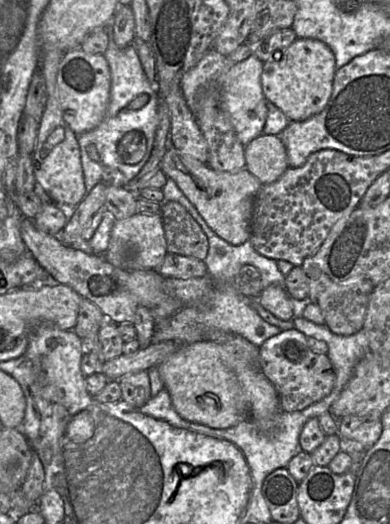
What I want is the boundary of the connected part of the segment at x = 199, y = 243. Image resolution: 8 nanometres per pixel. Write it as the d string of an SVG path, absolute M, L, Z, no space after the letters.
M175 201L163 202L160 213L166 250L204 261L208 252L207 237L185 207Z

